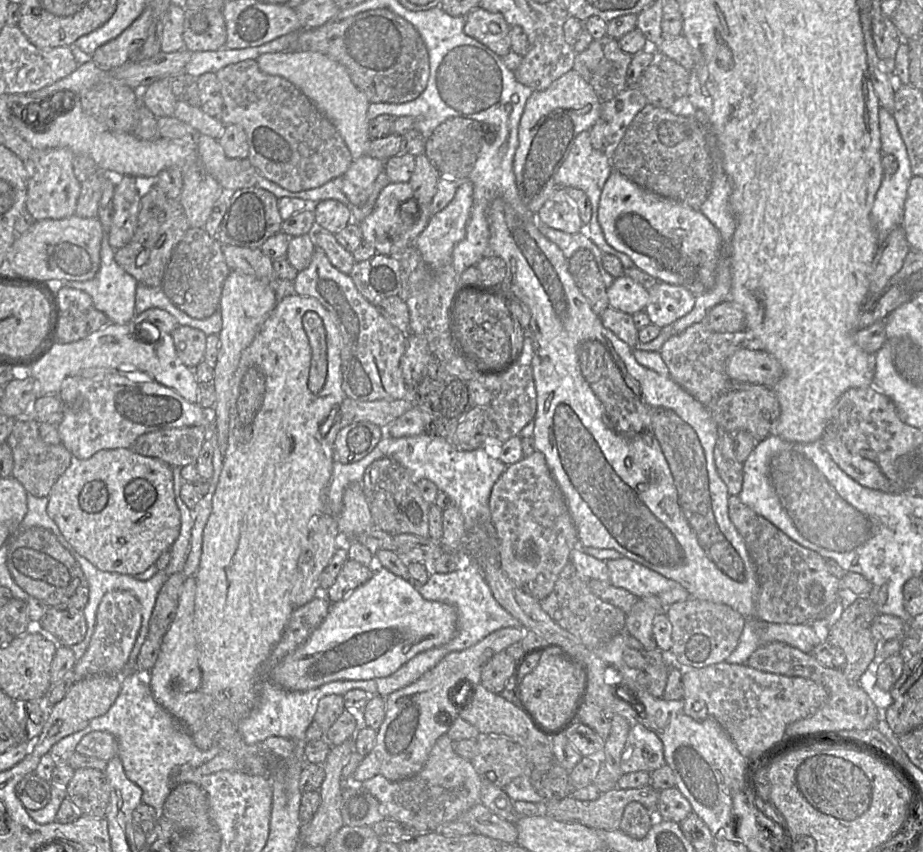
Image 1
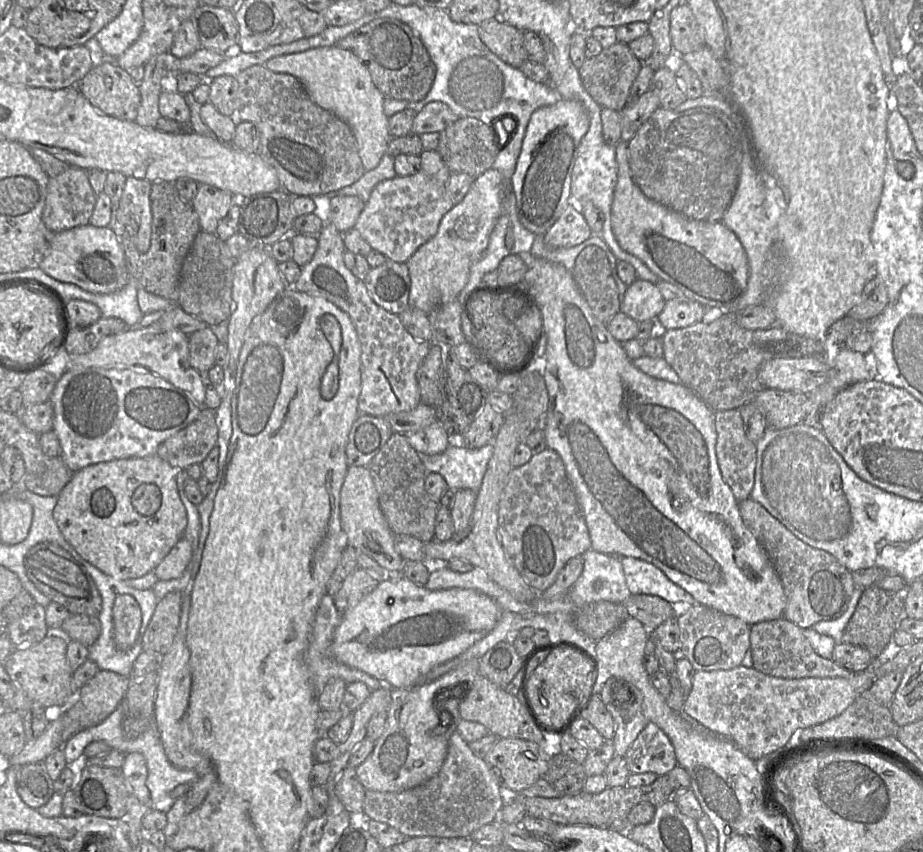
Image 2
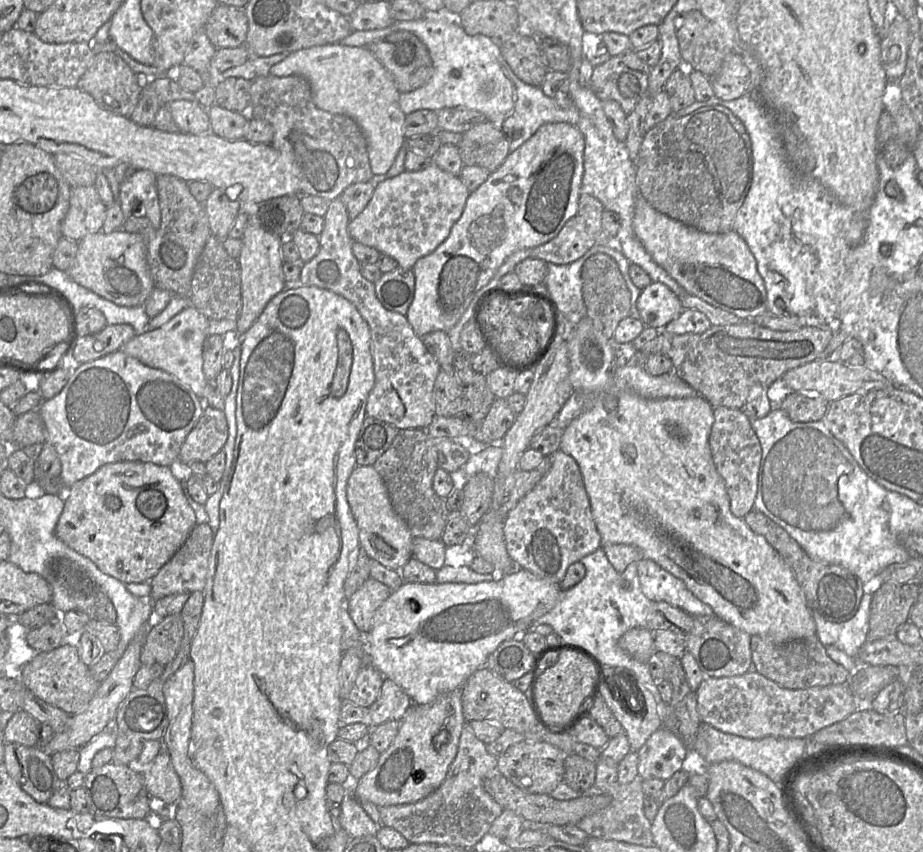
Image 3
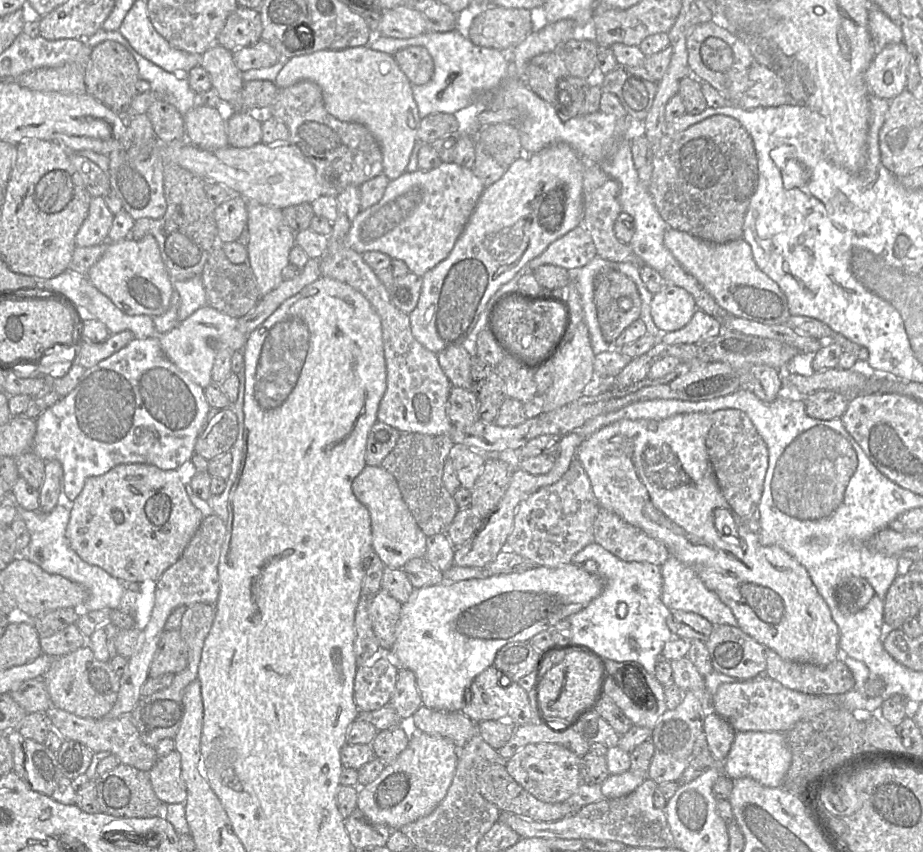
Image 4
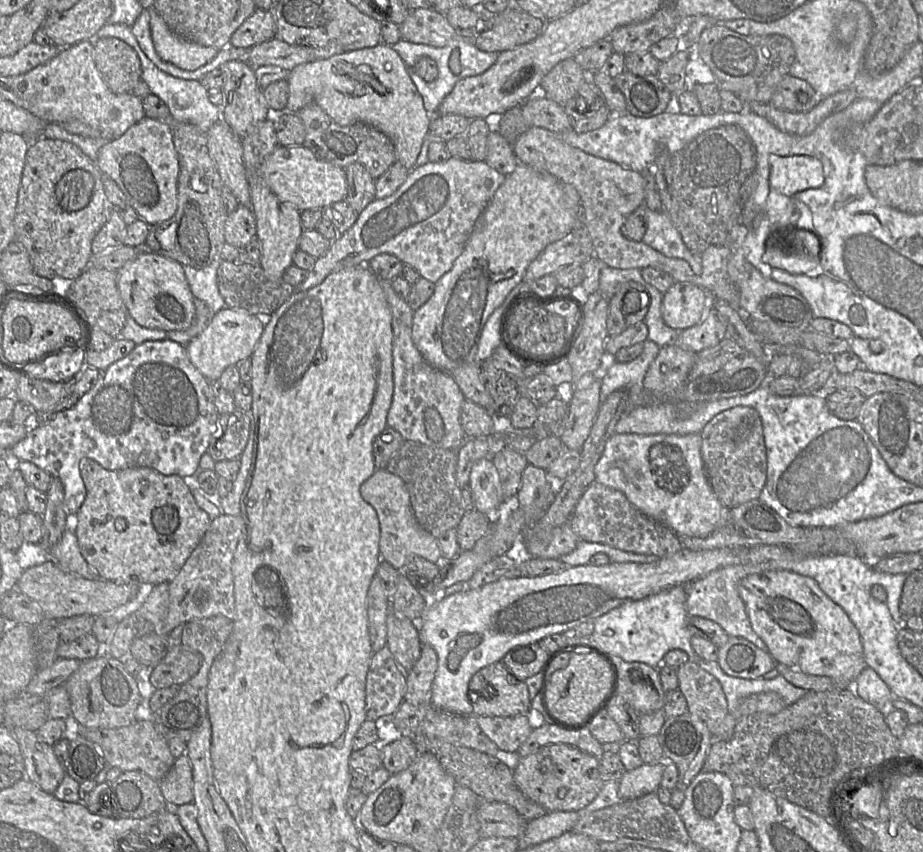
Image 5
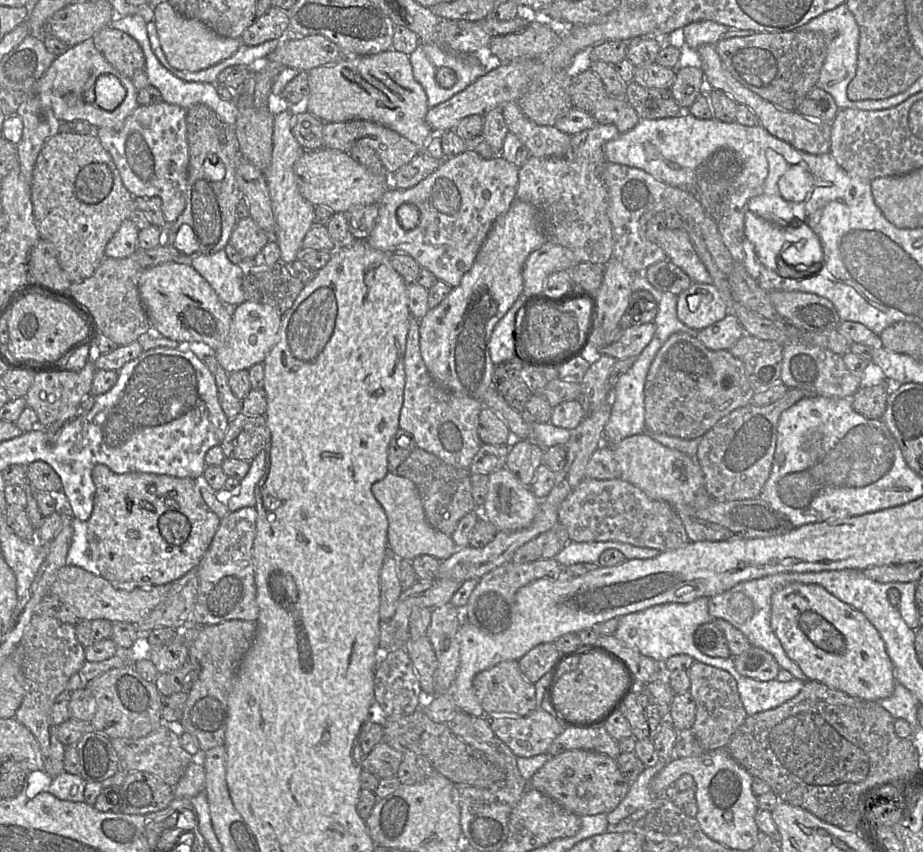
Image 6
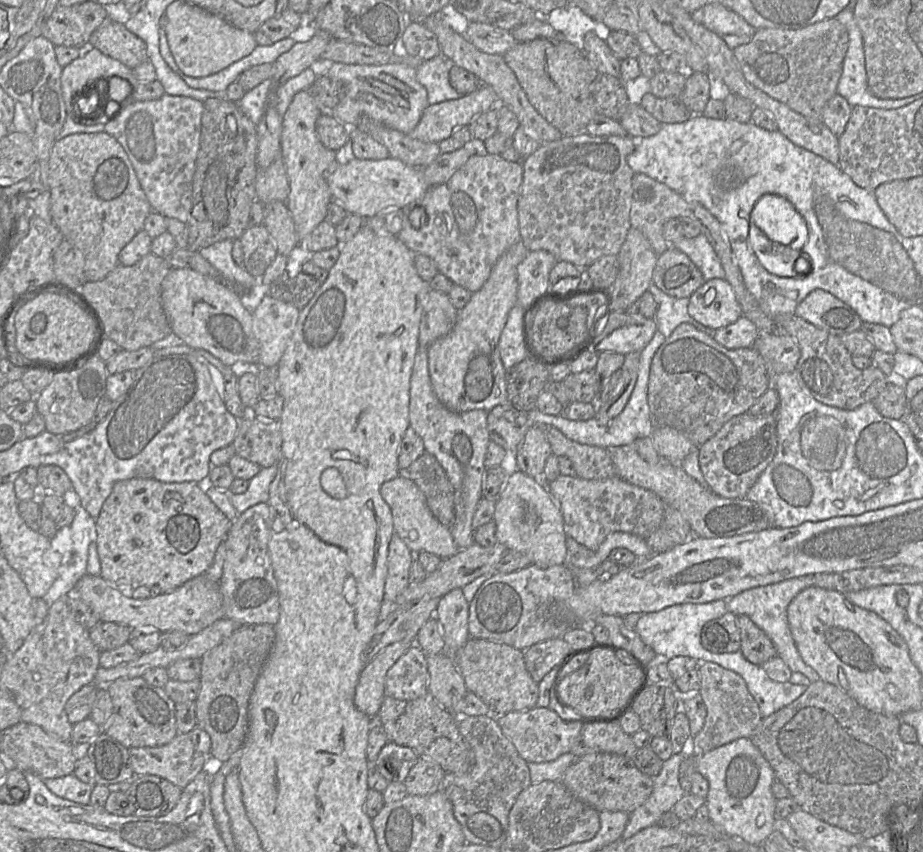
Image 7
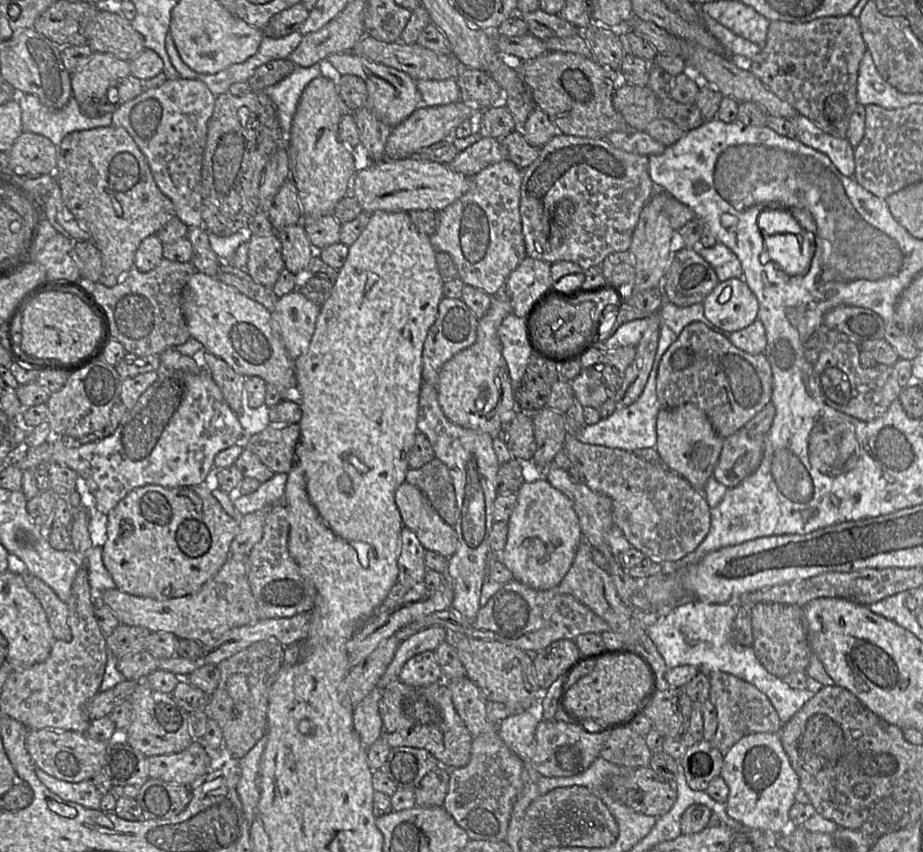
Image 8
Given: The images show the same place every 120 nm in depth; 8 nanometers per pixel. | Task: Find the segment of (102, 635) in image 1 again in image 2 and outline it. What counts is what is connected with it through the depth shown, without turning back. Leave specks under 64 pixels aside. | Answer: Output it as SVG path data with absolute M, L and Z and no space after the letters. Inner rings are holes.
M119 595L112 608L113 641L120 651L129 650L135 643L141 627L141 610L135 599Z

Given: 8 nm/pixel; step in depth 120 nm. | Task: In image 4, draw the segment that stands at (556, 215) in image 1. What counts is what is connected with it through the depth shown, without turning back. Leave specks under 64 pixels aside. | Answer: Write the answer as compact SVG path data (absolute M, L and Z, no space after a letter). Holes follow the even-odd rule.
M579 225L551 243L539 256L524 267L532 273L541 265L551 264L572 270L588 264L596 256L596 248L589 232Z

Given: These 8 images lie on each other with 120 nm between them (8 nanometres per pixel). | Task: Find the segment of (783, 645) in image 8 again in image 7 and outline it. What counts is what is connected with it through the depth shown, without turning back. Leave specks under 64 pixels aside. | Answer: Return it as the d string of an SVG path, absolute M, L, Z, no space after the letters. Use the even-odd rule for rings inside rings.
M739 615L735 621L740 631L740 651L749 662L762 666L777 655L770 638L748 616Z

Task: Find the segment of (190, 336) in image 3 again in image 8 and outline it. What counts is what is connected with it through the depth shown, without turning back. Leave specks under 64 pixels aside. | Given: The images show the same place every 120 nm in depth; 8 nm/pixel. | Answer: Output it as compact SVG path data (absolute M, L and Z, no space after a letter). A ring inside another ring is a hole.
M295 290L279 297L271 311L277 331L293 361L308 350L320 308Z

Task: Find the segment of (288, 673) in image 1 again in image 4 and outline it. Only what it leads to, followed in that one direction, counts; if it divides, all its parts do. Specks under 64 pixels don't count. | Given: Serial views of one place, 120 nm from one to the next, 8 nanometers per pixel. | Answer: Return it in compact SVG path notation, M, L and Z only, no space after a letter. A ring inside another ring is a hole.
M569 563L557 568L536 566L523 573L500 574L484 579L469 579L458 582L445 582L415 589L409 600L402 604L400 620L396 629L396 640L388 654L400 668L411 670L416 677L416 684L424 706L442 711L461 711L465 705L465 693L469 692L470 685L477 675L494 665L497 652L511 642L529 641L540 632L547 631L562 620L584 609L591 601L597 598L604 589L604 582L598 574L590 574L580 565Z

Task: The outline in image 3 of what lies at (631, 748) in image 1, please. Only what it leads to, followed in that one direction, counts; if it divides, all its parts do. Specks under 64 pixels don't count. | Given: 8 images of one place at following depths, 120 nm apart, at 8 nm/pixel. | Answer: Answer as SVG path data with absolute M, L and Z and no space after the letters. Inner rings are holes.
M661 727L637 751L638 775L642 779L666 781L681 770L690 752L676 732Z

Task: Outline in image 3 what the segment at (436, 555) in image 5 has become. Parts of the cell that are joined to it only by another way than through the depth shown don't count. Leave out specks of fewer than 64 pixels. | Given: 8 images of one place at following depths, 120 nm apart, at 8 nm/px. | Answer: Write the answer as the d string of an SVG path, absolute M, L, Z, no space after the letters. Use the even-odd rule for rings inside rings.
M357 465L348 478L347 501L359 530L359 543L366 554L383 566L400 571L412 558L412 539L404 520L394 511L386 485L373 465Z

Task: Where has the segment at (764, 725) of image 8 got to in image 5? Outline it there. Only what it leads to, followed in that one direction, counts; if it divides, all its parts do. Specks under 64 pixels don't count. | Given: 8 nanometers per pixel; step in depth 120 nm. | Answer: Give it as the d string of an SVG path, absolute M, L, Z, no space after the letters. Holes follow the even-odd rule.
M693 661L679 666L677 677L678 689L687 701L688 712L697 716L713 737L717 727L729 713L721 684Z

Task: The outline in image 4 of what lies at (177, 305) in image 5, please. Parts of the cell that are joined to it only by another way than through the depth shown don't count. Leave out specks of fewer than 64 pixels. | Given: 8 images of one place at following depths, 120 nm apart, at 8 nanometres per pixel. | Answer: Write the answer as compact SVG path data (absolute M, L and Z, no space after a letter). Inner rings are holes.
M147 234L139 240L125 238L104 243L107 247L88 271L87 279L128 315L155 317L165 313L169 308L174 286L155 238Z

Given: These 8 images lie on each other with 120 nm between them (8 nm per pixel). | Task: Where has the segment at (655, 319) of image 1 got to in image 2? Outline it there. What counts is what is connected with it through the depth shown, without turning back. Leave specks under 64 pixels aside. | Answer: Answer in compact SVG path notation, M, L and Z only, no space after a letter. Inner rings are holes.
M670 299L657 316L661 327L665 330L684 328L701 322L705 315L705 307L695 300Z

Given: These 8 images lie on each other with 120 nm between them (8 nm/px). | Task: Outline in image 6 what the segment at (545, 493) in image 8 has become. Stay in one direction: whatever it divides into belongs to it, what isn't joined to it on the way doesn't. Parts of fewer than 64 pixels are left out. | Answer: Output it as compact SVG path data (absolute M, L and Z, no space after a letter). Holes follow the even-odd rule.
M507 468L488 475L488 490L484 504L479 507L480 515L494 525L497 531L516 531L533 522L540 504L530 487L524 486Z

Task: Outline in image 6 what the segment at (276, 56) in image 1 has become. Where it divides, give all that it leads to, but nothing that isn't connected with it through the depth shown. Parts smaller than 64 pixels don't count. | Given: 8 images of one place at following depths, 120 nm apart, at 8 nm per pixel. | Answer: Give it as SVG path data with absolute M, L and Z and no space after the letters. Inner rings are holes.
M393 48L378 54L347 57L331 65L318 66L307 71L309 98L305 111L324 123L344 123L365 120L387 127L405 137L422 151L434 135L426 122L429 110L427 95L415 80L409 55Z

